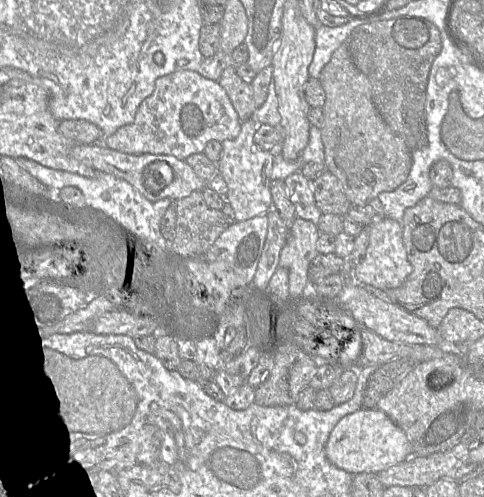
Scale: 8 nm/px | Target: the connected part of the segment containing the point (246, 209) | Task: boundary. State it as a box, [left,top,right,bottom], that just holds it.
[217,119,274,222]

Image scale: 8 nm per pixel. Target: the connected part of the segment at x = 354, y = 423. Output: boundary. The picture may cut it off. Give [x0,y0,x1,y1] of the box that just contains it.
[325,408,411,475]

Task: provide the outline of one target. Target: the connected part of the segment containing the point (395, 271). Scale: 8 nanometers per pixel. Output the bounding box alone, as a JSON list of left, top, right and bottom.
[353,216,412,291]

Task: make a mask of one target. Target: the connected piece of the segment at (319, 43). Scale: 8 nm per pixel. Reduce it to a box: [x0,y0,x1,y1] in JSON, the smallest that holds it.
[308,20,365,79]

